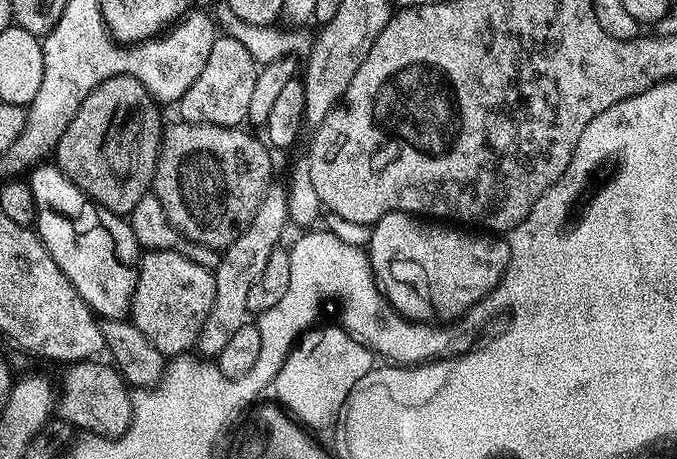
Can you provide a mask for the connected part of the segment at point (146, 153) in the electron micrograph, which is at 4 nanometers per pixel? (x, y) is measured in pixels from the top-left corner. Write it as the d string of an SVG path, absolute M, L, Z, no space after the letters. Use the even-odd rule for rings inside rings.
M115 76L106 78L106 82L98 85L88 95L86 102L78 106L78 114L66 126L66 134L58 142L54 153L54 163L60 169L61 174L78 190L88 195L89 200L100 205L101 208L110 210L115 216L127 217L134 210L134 205L152 187L152 179L156 173L156 159L160 153L160 137L162 135L162 123L160 124L160 112L155 100L133 76Z

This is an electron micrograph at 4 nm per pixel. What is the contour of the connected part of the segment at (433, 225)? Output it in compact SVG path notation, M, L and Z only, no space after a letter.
M391 212L372 225L372 237L370 238L366 251L368 261L372 263L372 270L376 273L382 291L393 305L400 305L404 312L409 312L411 316L452 316L452 312L459 312L461 316L470 311L482 298L486 298L500 285L500 280L504 276L506 266L510 262L510 246L507 239L500 234L489 234L484 230L465 230L460 226L453 226L448 222L433 222L428 218L421 218L410 212Z

